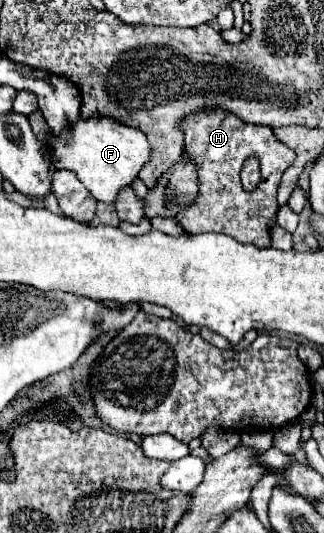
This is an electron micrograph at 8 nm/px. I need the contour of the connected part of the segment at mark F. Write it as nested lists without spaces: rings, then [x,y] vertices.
[[[79,116],[75,124],[67,124],[59,136],[49,142],[49,156],[57,170],[73,170],[85,188],[99,200],[113,204],[123,186],[131,186],[141,166],[149,160],[151,146],[137,128],[119,124],[105,116]]]

